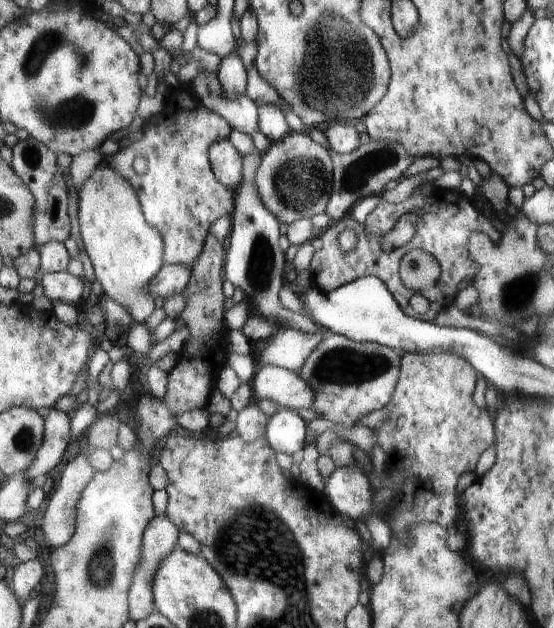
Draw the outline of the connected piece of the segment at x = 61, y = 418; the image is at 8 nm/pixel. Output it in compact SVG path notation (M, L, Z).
M52 410L45 416L45 419L46 438L43 446L35 462L25 472L31 485L35 484L35 478L39 478L41 474L48 475L63 462L67 448L73 442L72 422L67 412Z

